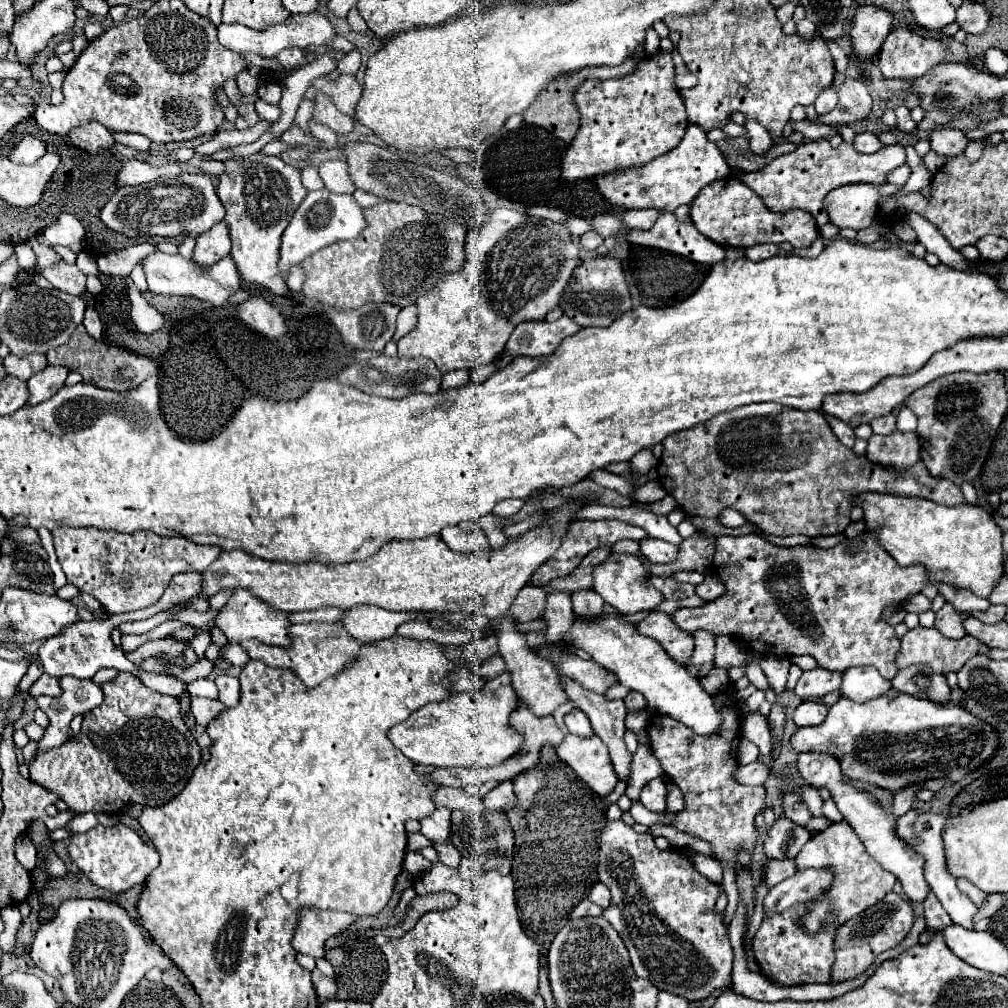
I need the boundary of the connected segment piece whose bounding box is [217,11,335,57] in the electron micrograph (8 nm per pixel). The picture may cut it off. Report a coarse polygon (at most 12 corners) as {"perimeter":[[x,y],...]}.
{"perimeter":[[317,11],[265,31],[221,23],[219,43],[275,57],[287,47],[329,45],[335,29]]}

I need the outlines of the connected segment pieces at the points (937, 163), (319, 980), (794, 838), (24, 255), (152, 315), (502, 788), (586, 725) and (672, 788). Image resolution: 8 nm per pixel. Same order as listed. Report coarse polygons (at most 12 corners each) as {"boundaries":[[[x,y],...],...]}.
{"boundaries":[[[935,151],[923,157],[931,173],[945,165],[945,159],[935,155]],[[317,969],[311,971],[319,997],[331,999],[337,985]],[[781,817],[767,831],[765,857],[793,859],[809,831]],[[29,243],[15,247],[21,269],[35,269],[35,253]],[[130,275],[124,280],[137,329],[153,333],[167,323],[136,288]],[[499,783],[483,799],[485,807],[507,809],[515,801],[513,783]],[[579,709],[565,715],[571,733],[591,737],[593,729],[587,715]],[[663,777],[669,791],[667,811],[681,813],[685,811],[685,801],[671,779]]]}

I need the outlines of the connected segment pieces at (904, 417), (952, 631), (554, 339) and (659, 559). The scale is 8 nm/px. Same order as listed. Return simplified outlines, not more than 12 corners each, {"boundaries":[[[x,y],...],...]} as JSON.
{"boundaries":[[[903,407],[897,415],[897,431],[915,431],[917,417]],[[949,603],[937,611],[935,627],[951,639],[965,637],[961,613]],[[521,323],[509,337],[513,357],[547,357],[581,327],[555,323]],[[661,539],[639,541],[649,563],[673,563],[677,545]]]}

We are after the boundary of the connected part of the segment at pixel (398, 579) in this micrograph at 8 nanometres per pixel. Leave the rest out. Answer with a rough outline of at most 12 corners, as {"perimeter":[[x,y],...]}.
{"perimeter":[[583,501],[481,557],[441,537],[327,567],[221,551],[199,597],[485,615],[535,715],[567,703],[507,609]]}

